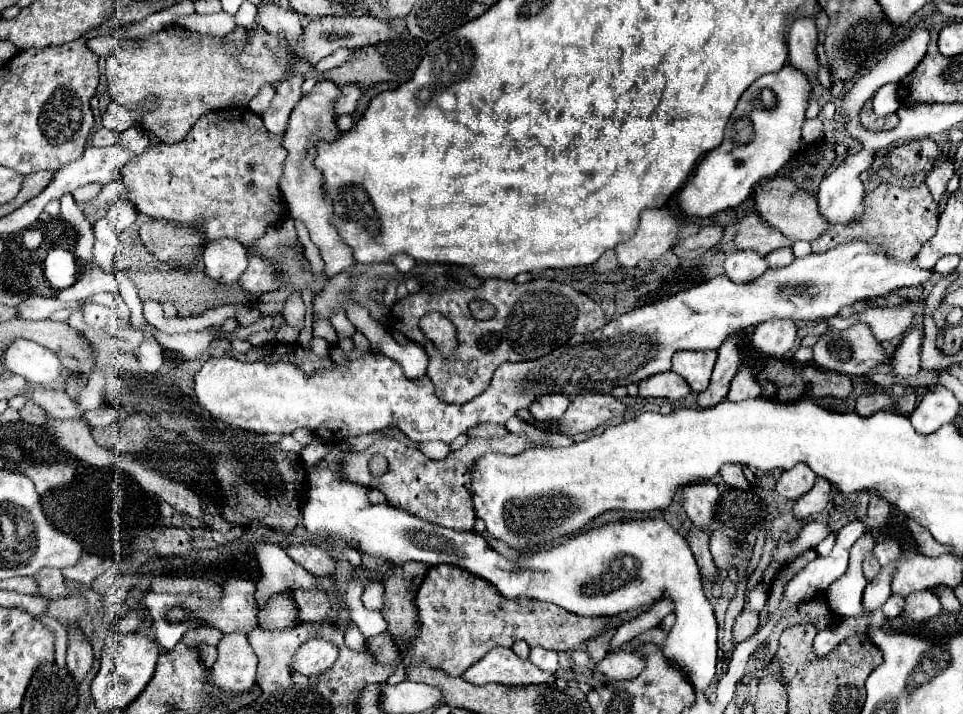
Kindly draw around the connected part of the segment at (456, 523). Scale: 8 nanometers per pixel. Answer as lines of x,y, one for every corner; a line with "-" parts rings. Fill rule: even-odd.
507,434
503,438
469,438
463,448
451,452
447,458
431,460
425,454
421,454
415,446
407,446
405,442
401,442
393,436
383,436
381,440
377,440
375,444
371,444
369,448
361,450
361,452
345,454
341,458
341,462
337,464
337,470
339,470
341,478
345,478
349,482
357,482
365,488
377,488
379,492
385,494
385,498
391,506
401,508
409,514
415,514
429,524
447,526
447,528
453,528
459,532
469,532
469,530
473,530
473,522
475,522
473,500
469,494
469,468
471,468
473,460
489,450
501,452
501,454
521,454
521,452
525,452
529,448
537,448
537,446
547,448
549,444
547,442
537,444
525,434
-
373,454
383,454
389,462
389,470
379,478
371,476
367,470
367,462

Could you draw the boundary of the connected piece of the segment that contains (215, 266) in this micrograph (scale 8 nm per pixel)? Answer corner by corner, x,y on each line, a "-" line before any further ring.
231,238
207,242
203,248
203,266
219,282
237,282
247,268
247,248

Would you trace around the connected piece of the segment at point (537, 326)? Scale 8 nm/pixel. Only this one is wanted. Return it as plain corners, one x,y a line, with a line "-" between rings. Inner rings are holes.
539,278
527,284
515,284
511,280
485,280
485,284
479,288
457,284
443,290
437,290
435,284
427,284
417,294
409,294
393,304
389,324
391,328
403,332
409,340
425,348
429,356
427,376
435,384
439,400
447,404
465,404
473,400
479,392
485,392
485,388
489,388
493,372
503,362
537,360
565,344
575,334
601,330
607,324
607,318
601,306
589,296
573,290
571,286
-
469,300
491,302
497,310
495,318
485,322
475,320
467,308
-
429,312
443,314
457,328
459,344
451,358
443,358
441,350
435,348
435,344
419,328
419,318

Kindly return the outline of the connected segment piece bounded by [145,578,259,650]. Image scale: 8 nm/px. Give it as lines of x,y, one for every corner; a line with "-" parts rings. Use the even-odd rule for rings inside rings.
231,578
221,584
221,596
215,600
205,600
197,592
189,594
155,594
149,592
145,598
145,616
153,618
153,628
155,628
155,640
171,650
177,646
177,642
183,638
187,630
207,626
207,628
217,628
223,634
235,632
235,630
253,630
257,622
257,602
255,602
255,584
243,578

